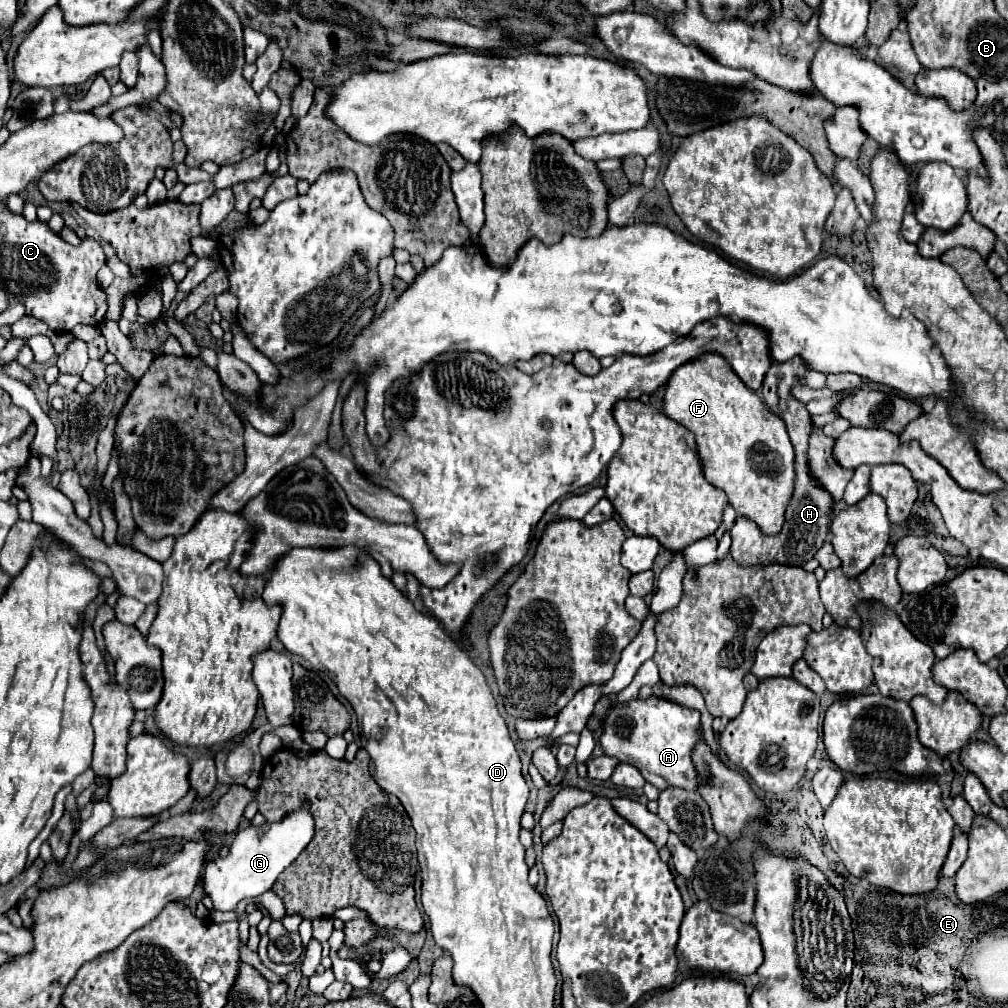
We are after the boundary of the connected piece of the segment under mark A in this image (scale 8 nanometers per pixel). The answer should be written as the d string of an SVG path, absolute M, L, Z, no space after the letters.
M654 695L646 701L637 698L629 703L612 703L602 719L600 747L604 755L634 765L642 777L658 789L674 785L690 791L700 785L700 777L690 759L692 747L698 739L698 727L700 713L696 709Z

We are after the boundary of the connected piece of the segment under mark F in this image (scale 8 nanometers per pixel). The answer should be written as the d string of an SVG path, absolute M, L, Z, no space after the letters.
M702 353L698 359L676 369L666 383L664 413L696 435L698 455L706 479L726 491L728 501L734 505L738 515L752 519L768 535L778 533L782 529L784 511L794 489L794 449L784 421L768 411L762 397L746 387L742 379L738 379L726 359L718 353Z

